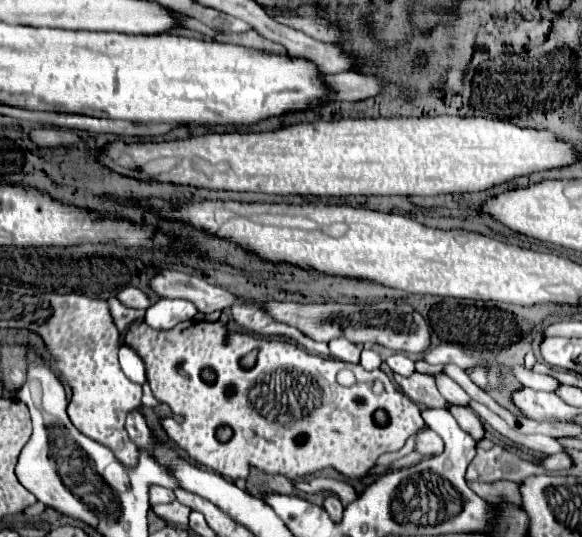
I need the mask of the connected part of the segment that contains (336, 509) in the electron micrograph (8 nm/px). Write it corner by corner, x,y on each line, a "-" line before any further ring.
326,496
324,498
324,508
326,508
326,512
332,516
332,520
340,520
342,518
342,504
340,504
340,500
336,498
336,496

